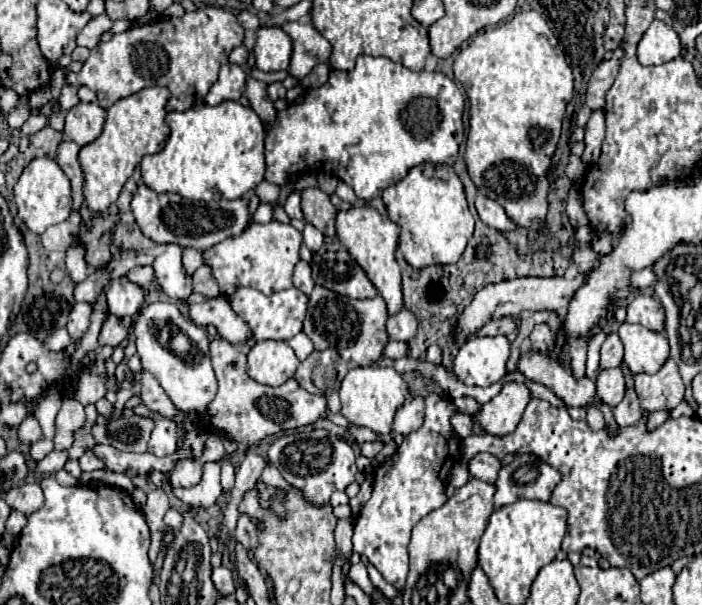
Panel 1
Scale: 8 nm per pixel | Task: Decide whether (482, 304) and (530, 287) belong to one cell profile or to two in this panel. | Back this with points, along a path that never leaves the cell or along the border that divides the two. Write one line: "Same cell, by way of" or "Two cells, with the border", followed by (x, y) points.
Same cell, by way of (507, 295)

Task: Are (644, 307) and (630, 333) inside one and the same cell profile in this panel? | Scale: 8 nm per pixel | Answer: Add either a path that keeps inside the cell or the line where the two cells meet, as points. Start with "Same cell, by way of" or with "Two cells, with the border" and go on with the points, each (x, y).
Two cells, with the border (626, 321), (628, 321), (629, 323), (641, 324), (642, 326), (648, 328), (648, 330), (664, 333)

